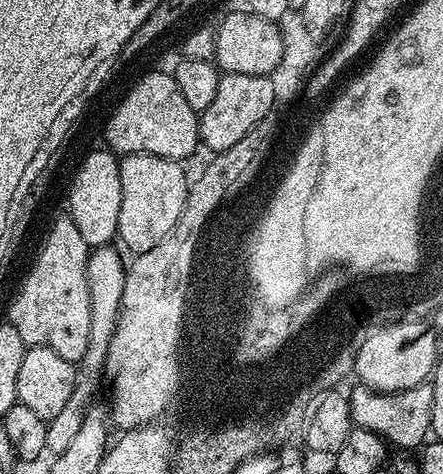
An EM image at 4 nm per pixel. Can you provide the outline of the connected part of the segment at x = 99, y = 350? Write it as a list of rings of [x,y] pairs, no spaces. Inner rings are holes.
[[[114,246],[94,248],[87,257],[87,284],[89,285],[89,349],[85,349],[85,357],[79,360],[75,372],[75,388],[69,395],[69,401],[61,408],[57,417],[47,420],[45,441],[47,451],[52,456],[60,455],[67,446],[77,437],[81,429],[81,421],[85,421],[85,413],[92,406],[95,390],[99,387],[99,378],[104,378],[107,366],[107,350],[111,338],[115,335],[115,326],[119,324],[119,310],[121,297],[125,293],[125,277],[127,276],[127,263],[125,259],[115,252]]]

